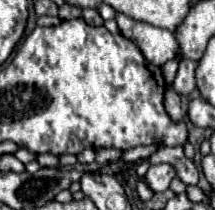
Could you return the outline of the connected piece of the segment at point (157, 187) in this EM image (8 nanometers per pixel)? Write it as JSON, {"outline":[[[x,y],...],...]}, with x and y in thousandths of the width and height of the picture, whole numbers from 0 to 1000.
{"outline":[[[726,781],[726,790],[698,790],[670,857],[698,886],[698,905],[763,914],[763,905],[781,905],[809,838],[819,838],[819,810],[791,781]]]}

